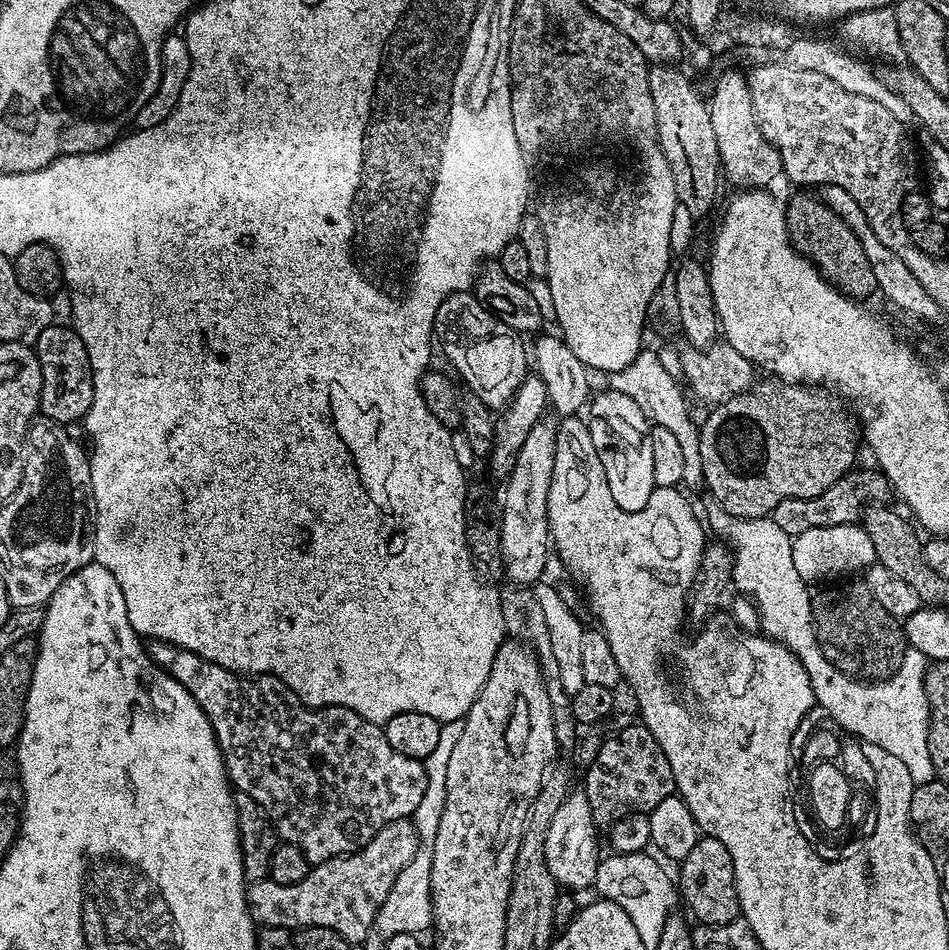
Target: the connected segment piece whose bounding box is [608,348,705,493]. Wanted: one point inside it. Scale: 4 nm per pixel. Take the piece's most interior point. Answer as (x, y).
(657, 394)

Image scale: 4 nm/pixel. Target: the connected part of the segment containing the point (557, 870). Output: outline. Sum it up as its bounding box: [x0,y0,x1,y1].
[543,790,602,888]

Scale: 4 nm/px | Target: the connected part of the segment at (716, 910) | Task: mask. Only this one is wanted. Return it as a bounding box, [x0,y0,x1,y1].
[678,835,741,924]

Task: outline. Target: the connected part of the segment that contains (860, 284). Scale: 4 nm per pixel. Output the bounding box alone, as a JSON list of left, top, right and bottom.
[786,190,877,298]

